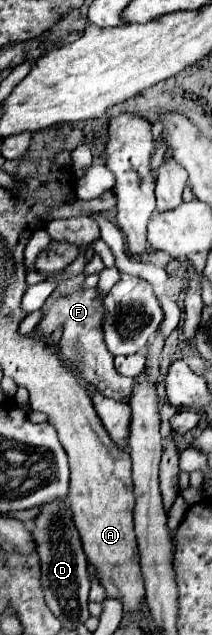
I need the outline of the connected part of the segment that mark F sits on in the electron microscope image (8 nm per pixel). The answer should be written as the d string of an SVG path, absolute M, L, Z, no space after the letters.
M75 275L71 279L63 279L53 295L45 301L45 317L35 329L41 337L51 335L59 325L63 327L63 337L59 341L59 351L65 361L77 363L79 361L79 375L93 383L105 397L111 397L121 403L129 403L129 397L133 393L133 379L123 377L113 367L113 355L107 351L107 345L103 341L103 297L97 295L97 289L83 289L85 275Z

